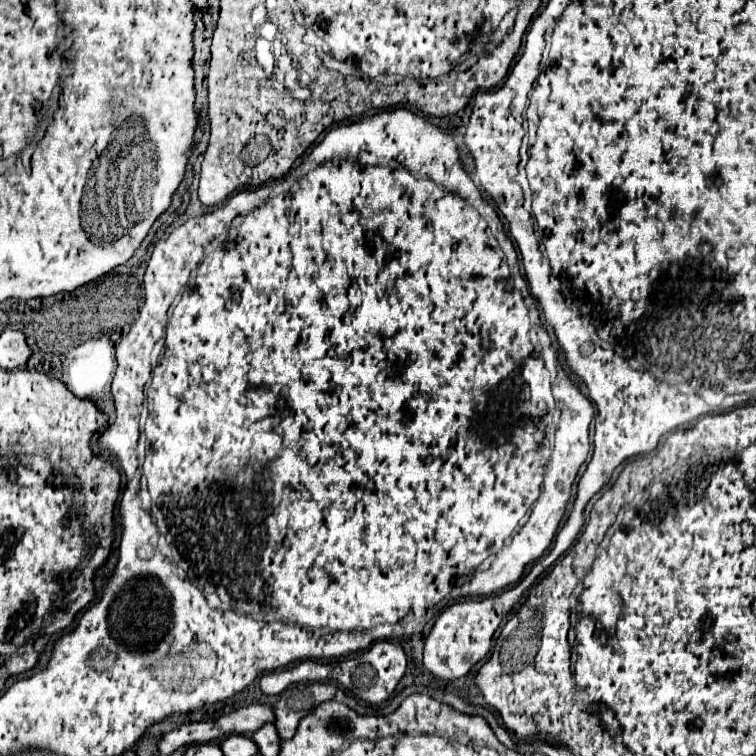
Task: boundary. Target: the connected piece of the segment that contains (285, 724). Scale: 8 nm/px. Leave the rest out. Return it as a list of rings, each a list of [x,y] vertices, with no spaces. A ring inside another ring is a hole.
[[[299,683],[283,691],[279,701],[273,705],[277,715],[275,725],[281,739],[291,739],[295,735],[299,721],[311,709],[315,709],[315,705],[331,701],[333,691],[337,693],[337,689],[333,689],[331,683],[305,683],[305,685]]]

